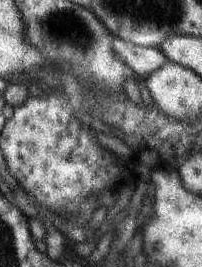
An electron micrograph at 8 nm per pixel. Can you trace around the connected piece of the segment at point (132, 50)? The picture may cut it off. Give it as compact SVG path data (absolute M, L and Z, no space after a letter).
M117 36L111 39L113 56L129 66L138 79L146 78L152 71L170 61L158 47L138 46Z

